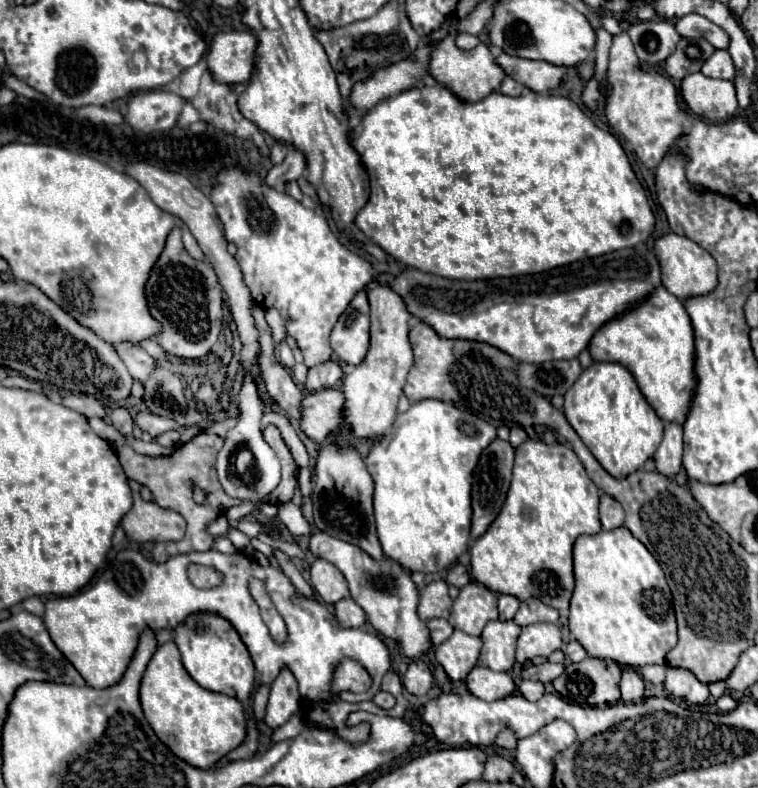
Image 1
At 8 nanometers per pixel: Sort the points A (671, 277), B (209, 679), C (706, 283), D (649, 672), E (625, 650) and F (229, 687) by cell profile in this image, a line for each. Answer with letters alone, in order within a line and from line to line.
A C
B F
D
E

